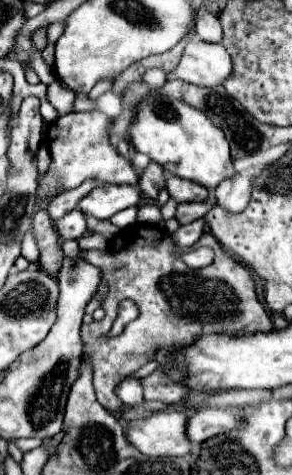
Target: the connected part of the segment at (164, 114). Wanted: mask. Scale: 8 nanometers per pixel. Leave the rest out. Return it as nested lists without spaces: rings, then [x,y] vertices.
[[[150,95],[140,103],[138,121],[130,127],[130,141],[136,151],[146,153],[170,175],[200,183],[208,189],[216,189],[222,179],[236,175],[222,129],[218,129],[202,111],[164,95]]]

